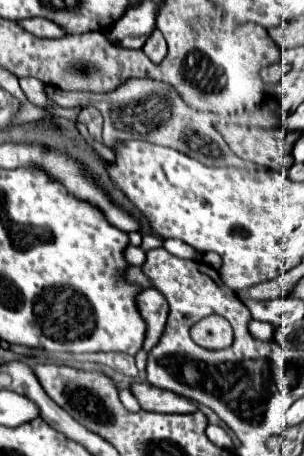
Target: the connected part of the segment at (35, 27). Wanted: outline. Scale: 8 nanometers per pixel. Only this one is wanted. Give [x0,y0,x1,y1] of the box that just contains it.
[18,19,64,37]

